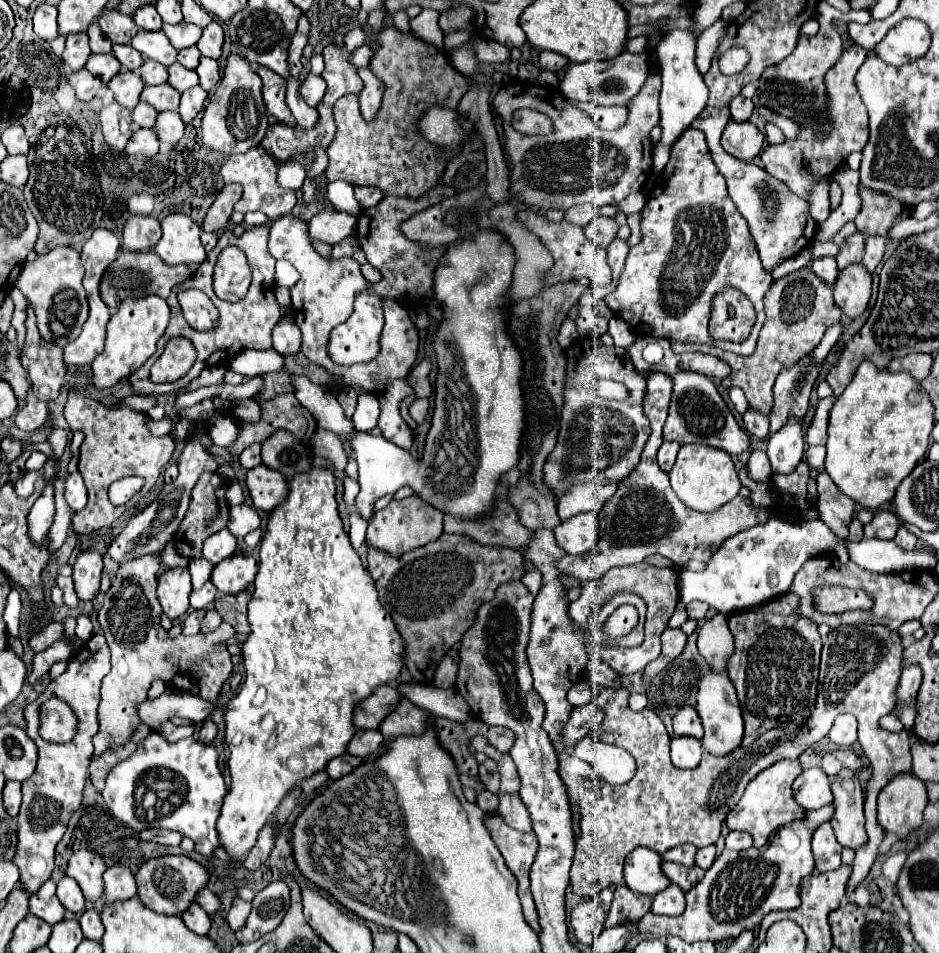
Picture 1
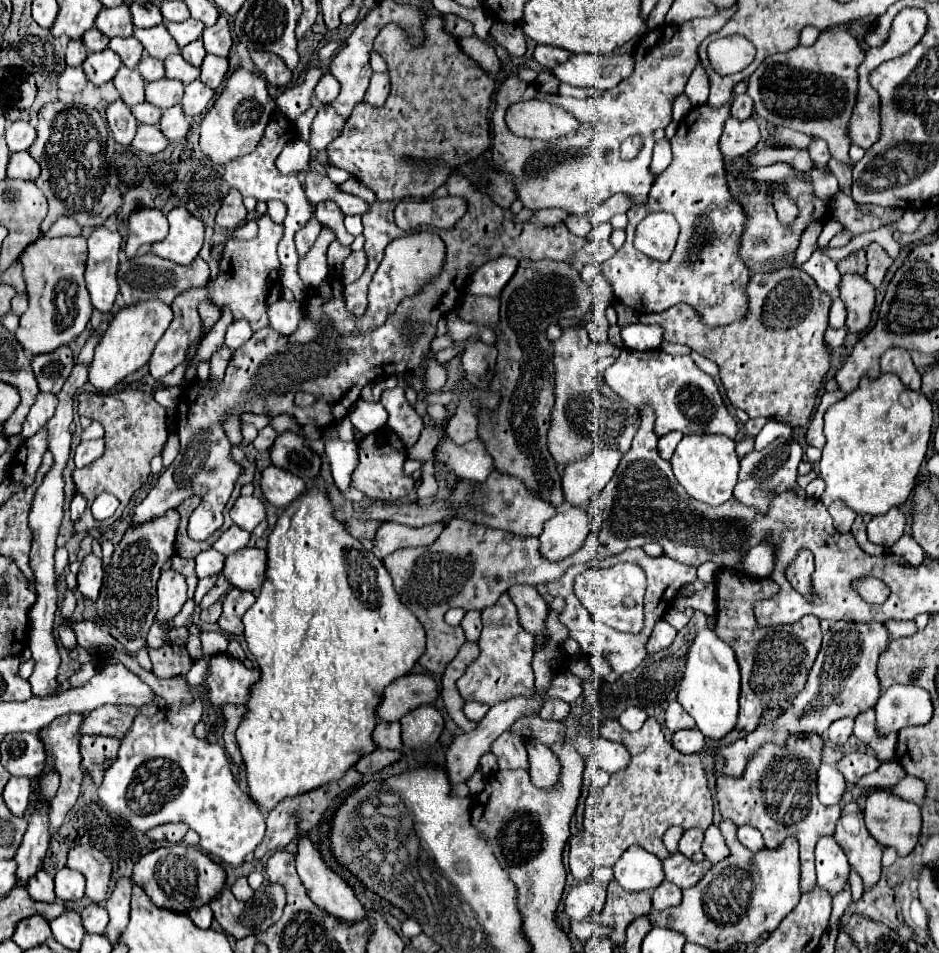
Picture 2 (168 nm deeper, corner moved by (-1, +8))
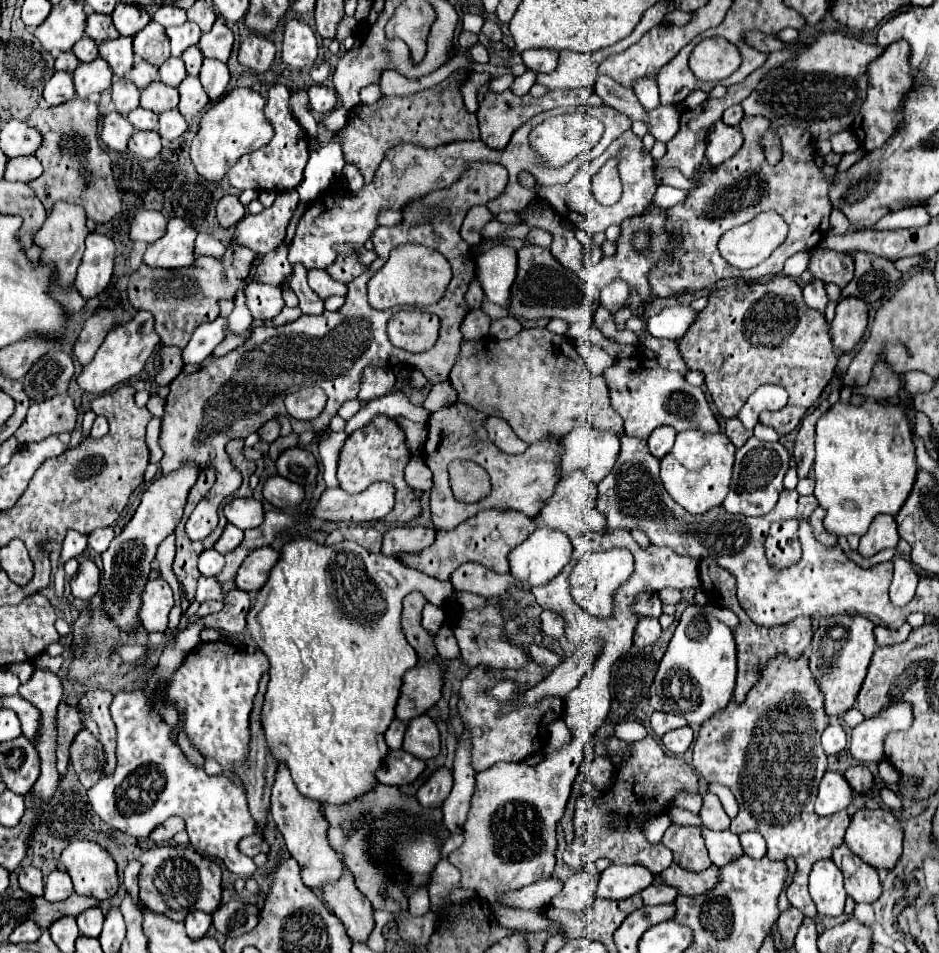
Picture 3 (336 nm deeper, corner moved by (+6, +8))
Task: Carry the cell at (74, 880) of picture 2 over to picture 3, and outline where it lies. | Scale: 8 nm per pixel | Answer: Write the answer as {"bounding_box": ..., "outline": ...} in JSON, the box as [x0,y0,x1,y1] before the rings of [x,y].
{"bounding_box":[44,870,72,902],"outline":[[[54,870],[48,880],[46,880],[46,886],[44,886],[44,898],[48,902],[62,902],[66,900],[70,894],[72,894],[72,880],[70,876],[66,876],[66,872],[60,872],[60,870]]]}

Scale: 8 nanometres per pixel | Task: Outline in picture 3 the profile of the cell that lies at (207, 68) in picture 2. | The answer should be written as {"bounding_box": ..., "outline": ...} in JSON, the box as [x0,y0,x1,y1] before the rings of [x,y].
{"bounding_box":[200,58,230,100],"outline":[[[206,58],[200,70],[200,82],[206,90],[206,94],[210,96],[210,100],[218,100],[224,96],[226,86],[230,82],[230,74],[228,74],[228,66],[218,62],[218,60],[210,60]]]}

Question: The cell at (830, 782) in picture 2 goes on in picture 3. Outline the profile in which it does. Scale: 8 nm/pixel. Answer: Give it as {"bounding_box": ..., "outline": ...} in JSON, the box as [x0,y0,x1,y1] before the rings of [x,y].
{"bounding_box":[816,772,852,816],"outline":[[[826,772],[822,778],[818,800],[816,800],[816,814],[818,816],[830,816],[834,812],[846,810],[852,804],[852,788],[846,782],[846,778],[838,772]]]}

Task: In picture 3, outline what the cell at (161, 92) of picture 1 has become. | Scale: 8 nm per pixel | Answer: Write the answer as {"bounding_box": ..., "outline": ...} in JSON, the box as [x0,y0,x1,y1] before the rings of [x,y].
{"bounding_box":[140,82,178,114],"outline":[[[154,82],[142,90],[140,106],[146,110],[152,110],[154,114],[172,110],[178,106],[178,90],[172,86],[166,86],[162,82]]]}

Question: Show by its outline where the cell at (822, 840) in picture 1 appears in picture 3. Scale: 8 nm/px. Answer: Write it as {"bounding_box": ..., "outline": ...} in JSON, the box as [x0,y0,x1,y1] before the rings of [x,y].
{"bounding_box":[810,860,846,916],"outline":[[[820,860],[810,872],[810,896],[820,916],[840,916],[846,904],[842,872],[832,860]]]}

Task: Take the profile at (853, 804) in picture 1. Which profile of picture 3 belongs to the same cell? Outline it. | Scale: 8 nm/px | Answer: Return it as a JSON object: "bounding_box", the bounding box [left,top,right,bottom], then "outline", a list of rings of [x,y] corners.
{"bounding_box":[832,844,882,904],"outline":[[[846,844],[838,846],[838,850],[834,850],[832,860],[842,870],[844,888],[856,904],[876,902],[880,898],[882,886],[878,880],[878,872],[874,868],[870,868],[868,864],[864,864],[862,860],[858,860],[858,856],[854,856],[846,848]]]}

